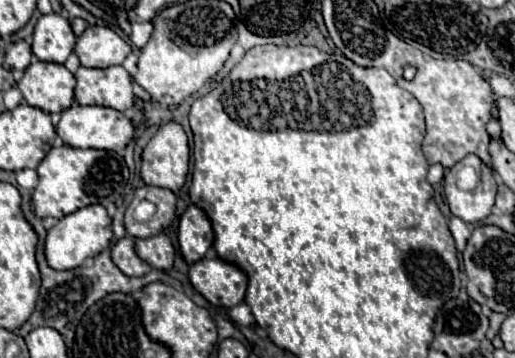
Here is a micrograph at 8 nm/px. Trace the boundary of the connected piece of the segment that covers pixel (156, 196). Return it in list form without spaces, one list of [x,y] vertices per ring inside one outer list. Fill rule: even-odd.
[[[144,185],[140,189],[136,189],[134,193],[134,201],[130,203],[130,207],[126,209],[126,231],[134,237],[152,237],[156,233],[160,233],[164,227],[168,227],[174,219],[174,211],[176,211],[176,195],[170,189],[164,187],[152,187],[152,185]],[[140,201],[152,201],[156,205],[156,213],[150,221],[140,223],[132,217],[132,211],[136,209],[136,205]]]

